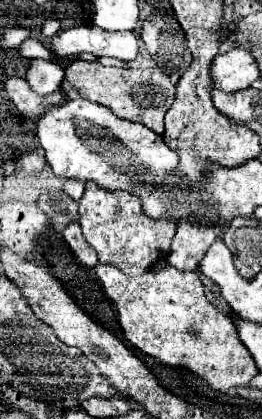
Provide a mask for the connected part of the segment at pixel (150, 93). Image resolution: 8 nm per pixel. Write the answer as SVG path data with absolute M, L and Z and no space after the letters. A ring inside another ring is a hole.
M74 60L66 68L66 76L62 82L62 92L66 94L66 100L74 98L86 98L96 104L102 104L110 108L116 116L140 122L154 130L156 134L164 132L164 114L174 102L176 84L170 76L166 76L158 68L146 68L146 70L128 70L128 68L110 68L96 62L86 60Z

